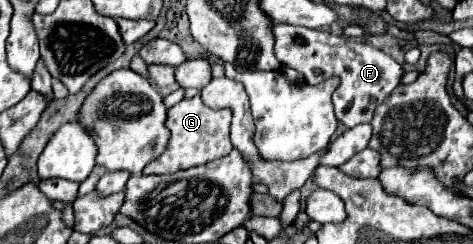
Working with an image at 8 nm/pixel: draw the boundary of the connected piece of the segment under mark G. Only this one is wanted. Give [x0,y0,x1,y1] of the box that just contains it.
[143,96,233,174]

